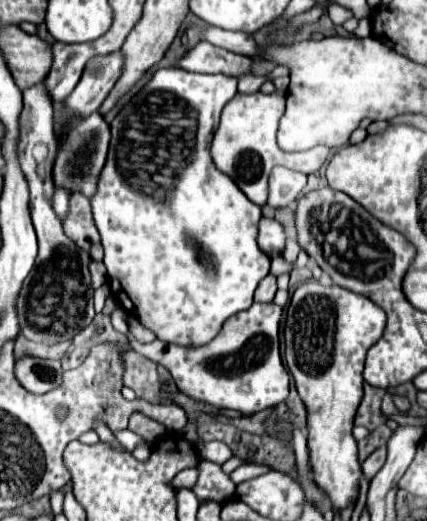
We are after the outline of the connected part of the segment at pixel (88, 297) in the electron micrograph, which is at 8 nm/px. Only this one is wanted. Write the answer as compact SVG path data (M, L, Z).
M37 84L29 90L23 92L23 112L21 112L21 140L19 140L19 164L21 170L29 182L29 190L31 190L31 218L33 218L33 226L37 232L37 244L39 244L39 252L35 258L35 266L29 272L27 280L21 286L21 294L17 296L17 320L19 320L19 328L21 334L37 344L45 344L45 346L53 346L65 340L71 340L75 334L79 334L85 326L89 326L89 322L93 322L95 310L93 310L93 288L91 288L91 276L89 276L89 256L77 248L63 232L61 228L61 220L59 216L53 212L51 208L51 196L53 196L53 158L57 154L57 140L53 134L53 104L49 94L45 92L43 84Z

